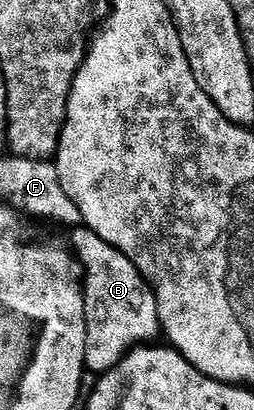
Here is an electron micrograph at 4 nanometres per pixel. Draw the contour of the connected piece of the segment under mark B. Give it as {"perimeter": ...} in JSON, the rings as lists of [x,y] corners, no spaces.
{"perimeter":[[[87,228],[73,229],[71,249],[74,251],[76,260],[82,271],[84,283],[84,303],[86,304],[86,360],[85,371],[89,375],[99,376],[110,372],[124,359],[124,355],[130,350],[136,349],[153,341],[155,334],[161,333],[160,317],[158,316],[158,304],[154,292],[149,288],[148,282],[134,268],[132,261],[118,248],[106,244],[99,234]]]}

